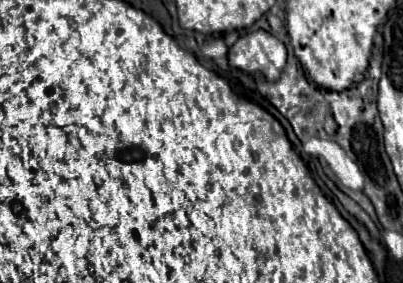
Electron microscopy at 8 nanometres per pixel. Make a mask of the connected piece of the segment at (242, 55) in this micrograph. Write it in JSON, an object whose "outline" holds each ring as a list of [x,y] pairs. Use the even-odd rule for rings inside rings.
{"outline":[[[265,30],[245,32],[229,48],[229,66],[243,72],[261,72],[267,80],[279,80],[287,64],[287,48]]]}

